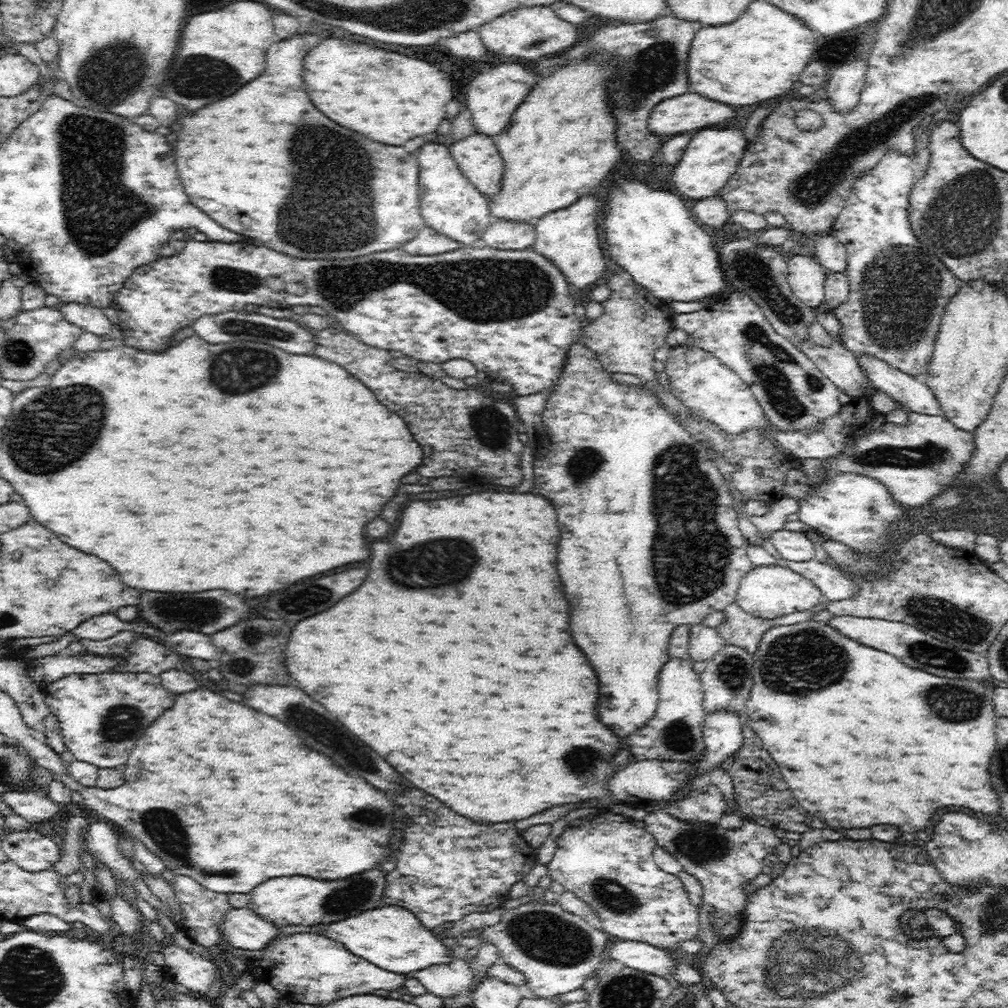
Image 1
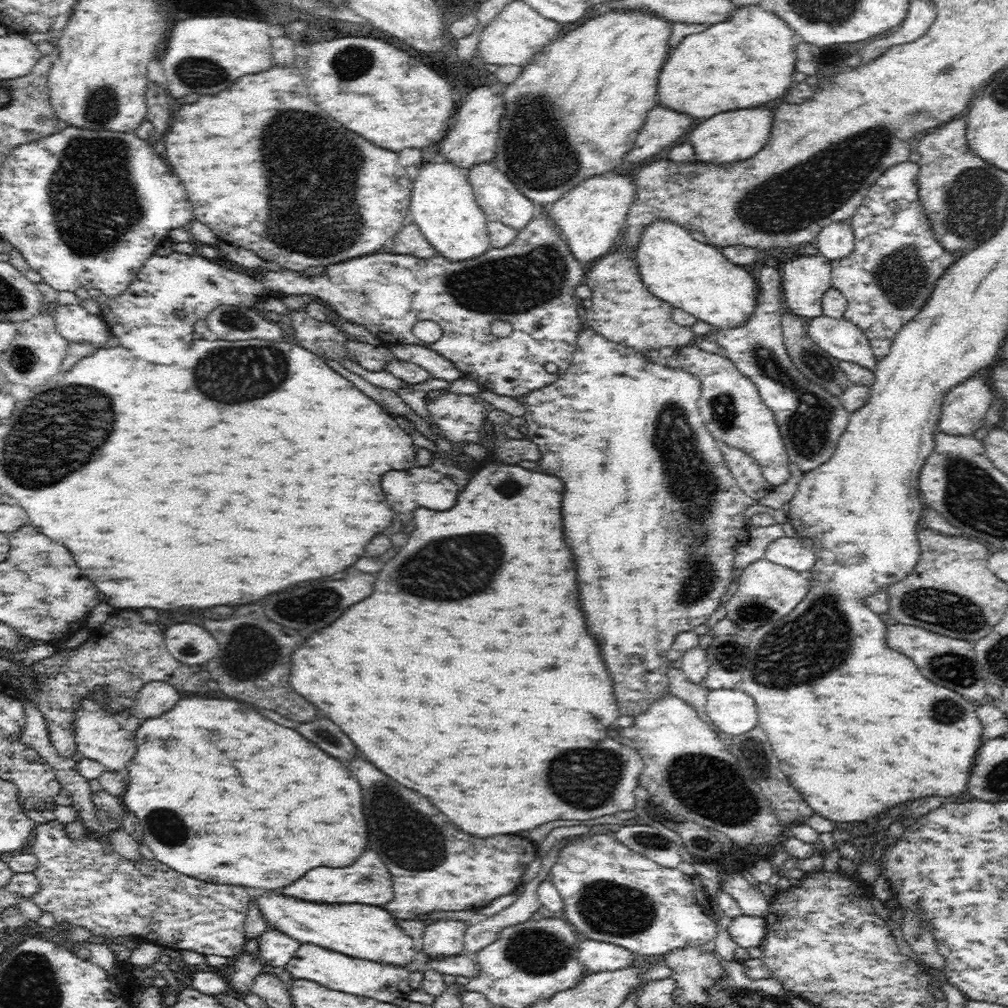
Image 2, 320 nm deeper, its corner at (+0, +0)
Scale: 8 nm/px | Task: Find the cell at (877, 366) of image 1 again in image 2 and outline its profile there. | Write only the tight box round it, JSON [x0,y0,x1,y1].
[808,314,877,370]

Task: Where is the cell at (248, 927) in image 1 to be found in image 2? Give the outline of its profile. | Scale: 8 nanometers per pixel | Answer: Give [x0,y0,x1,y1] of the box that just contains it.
[254,927,301,968]

